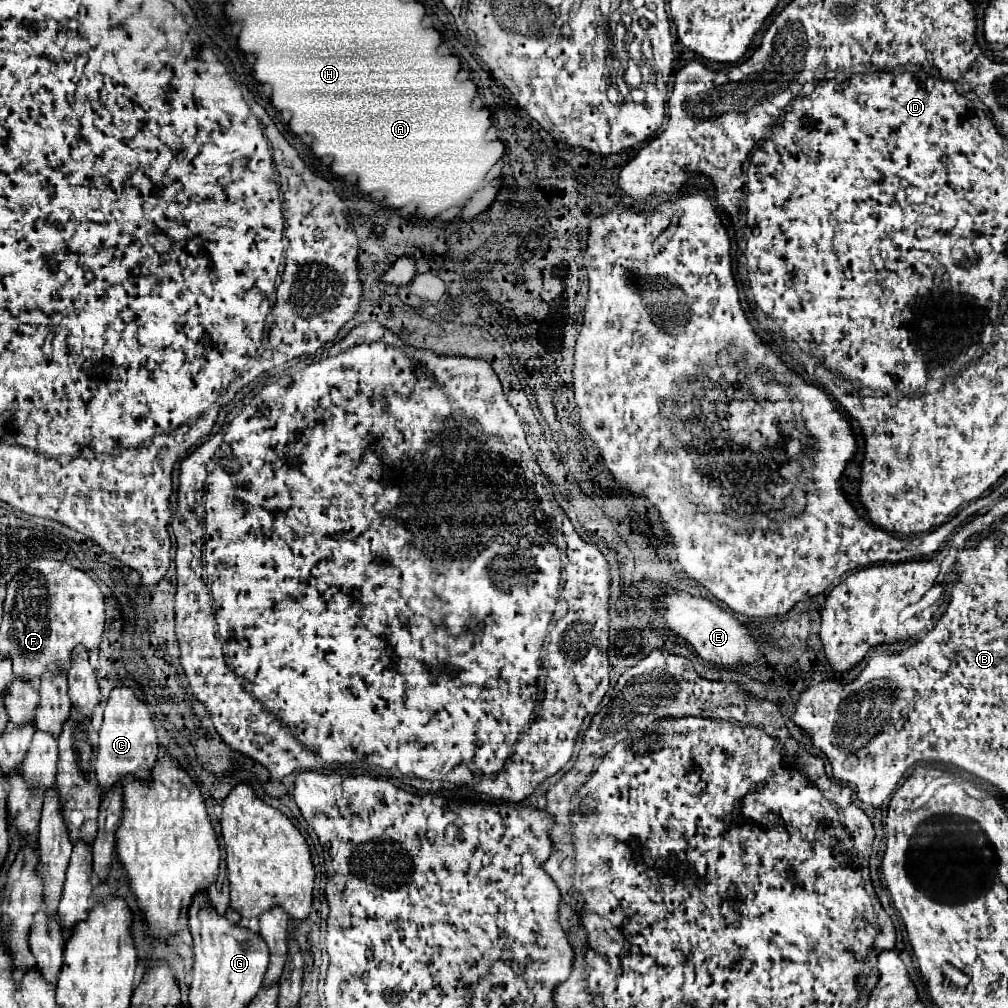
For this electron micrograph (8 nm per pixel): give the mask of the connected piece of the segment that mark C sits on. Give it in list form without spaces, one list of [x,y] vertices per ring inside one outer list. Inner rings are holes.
[[[115,686],[115,690],[109,694],[103,726],[99,730],[99,750],[95,760],[95,774],[101,784],[101,788],[113,786],[117,780],[121,780],[127,774],[133,774],[135,778],[147,780],[151,766],[157,760],[157,726],[155,718],[149,712],[149,706],[139,700],[129,686]]]

